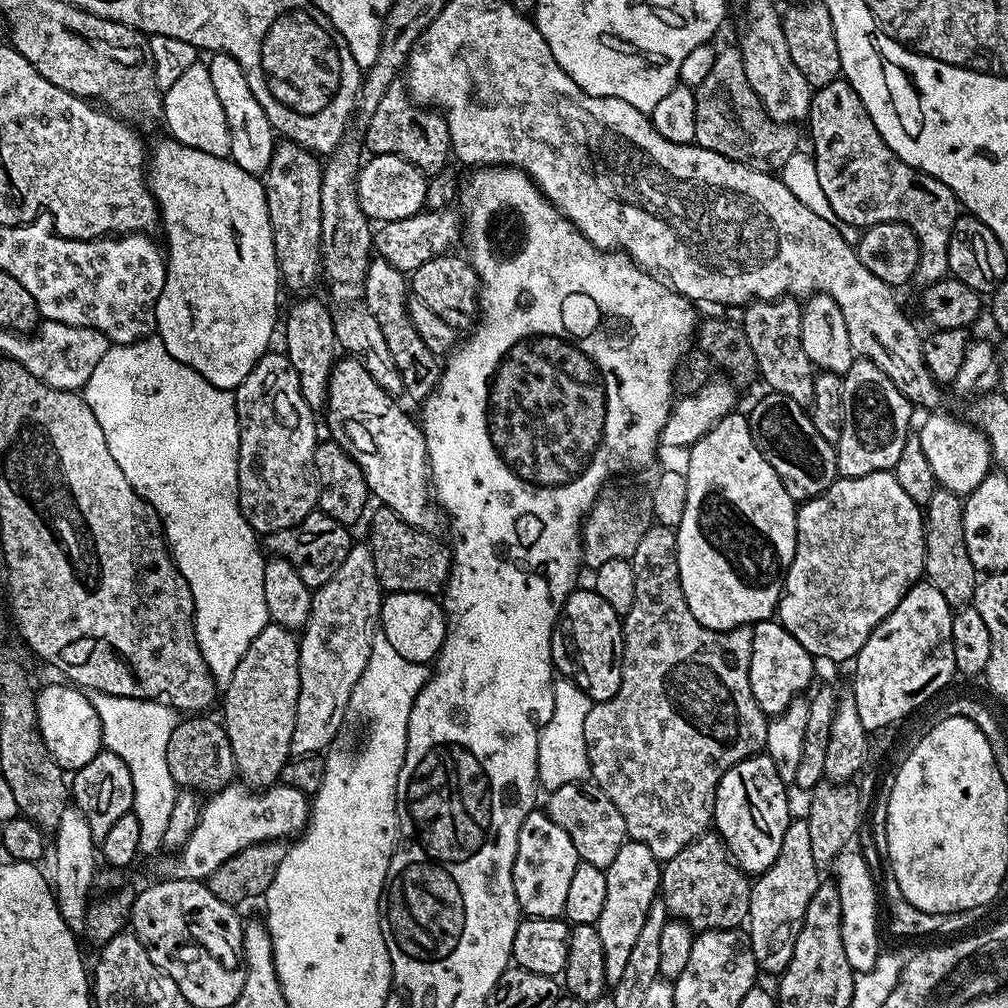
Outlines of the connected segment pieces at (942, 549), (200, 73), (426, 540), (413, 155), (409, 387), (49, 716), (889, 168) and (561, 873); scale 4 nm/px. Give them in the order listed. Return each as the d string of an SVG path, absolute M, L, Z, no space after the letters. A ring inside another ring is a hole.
M937 487L936 493L930 498L930 502L923 509L922 515L924 517L924 576L927 583L934 586L934 590L938 590L938 594L942 594L942 598L946 598L946 602L953 610L967 608L972 604L972 599L976 593L976 586L978 583L978 569L974 566L974 562L970 562L970 554L966 550L966 534L964 533L964 500L953 494L950 490L942 487Z
M198 62L184 71L163 93L163 123L168 123L171 139L182 142L194 150L202 150L205 154L230 157L230 130L226 126L226 114L222 111L222 102L218 102L218 94L210 83L210 70L207 63Z
M380 506L377 512L373 514L367 521L368 537L366 543L368 549L372 551L374 558L374 570L378 574L378 582L381 589L385 593L389 592L417 592L423 596L435 597L437 594L443 593L448 576L452 573L452 548L444 545L442 541L436 540L435 535L424 532L420 528L410 526L406 522L402 522L402 518L398 518L398 514L394 514L394 510Z
M400 82L393 83L386 94L382 94L382 102L378 102L378 110L374 110L374 118L370 118L370 126L364 135L364 147L375 155L401 156L425 174L441 172L449 163L452 151L444 117L417 104Z
M384 259L369 260L362 289L363 303L368 305L370 314L374 314L374 322L382 326L386 346L390 346L390 354L398 366L398 374L402 374L404 392L412 395L416 402L423 402L440 380L442 368L435 354L426 347L426 342L422 342L422 338L418 336L418 330L414 330L414 322L410 322L409 299L410 284L405 273Z
M67 683L50 684L36 692L36 717L42 738L61 768L75 770L86 766L102 750L100 712L81 689Z
M843 78L813 91L812 101L808 107L806 127L812 131L813 149L811 148L811 151L816 161L818 186L822 186L822 194L826 194L826 202L830 202L832 216L841 225L853 224L856 230L863 230L882 222L902 222L910 226L910 230L914 230L918 238L920 247L915 283L927 286L949 275L950 234L954 230L954 222L962 214L960 201L956 199L950 186L946 186L941 180L926 174L920 168L902 162L902 158L898 158L898 154L894 154L894 150L886 146L862 98L858 98L856 91Z
M533 810L522 822L512 867L514 894L520 903L521 913L528 918L555 920L563 917L566 893L574 879L574 870L581 862L578 850L574 850L574 842L570 842L570 834L566 834L558 822L551 820L547 811Z

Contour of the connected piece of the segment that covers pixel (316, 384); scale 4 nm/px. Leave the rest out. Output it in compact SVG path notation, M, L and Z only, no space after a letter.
M300 298L282 320L282 336L284 332L283 351L286 353L290 366L298 374L298 386L302 390L302 398L314 410L320 410L328 403L328 383L332 367L338 359L338 345L334 334L333 309L327 308L320 300Z

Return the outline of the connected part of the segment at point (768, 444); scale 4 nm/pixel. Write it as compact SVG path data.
M769 391L767 395L747 413L750 434L766 462L774 466L774 474L782 478L786 494L797 502L812 500L822 495L838 478L836 449L814 430L814 422L805 405L794 402L794 398L786 398L781 392Z

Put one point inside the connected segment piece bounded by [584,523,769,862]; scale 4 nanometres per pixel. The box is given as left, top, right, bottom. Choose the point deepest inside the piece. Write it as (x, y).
(684, 714)

